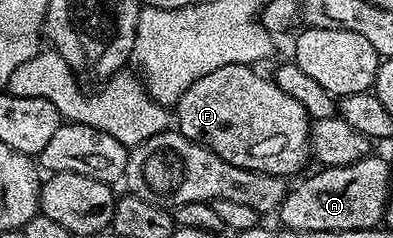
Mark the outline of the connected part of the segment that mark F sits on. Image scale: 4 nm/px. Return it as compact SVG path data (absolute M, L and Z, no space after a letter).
M227 65L222 69L212 70L211 73L203 73L202 77L197 81L187 86L187 90L175 103L175 128L181 135L188 140L193 140L196 144L204 144L205 147L210 148L215 154L219 154L219 158L223 158L227 162L231 162L240 168L247 170L255 170L256 172L266 172L267 174L275 174L276 176L283 176L286 178L292 177L292 172L297 172L305 164L305 159L310 159L311 153L309 150L309 125L311 123L309 115L303 110L303 106L299 106L299 102L295 102L295 98L291 98L288 94L283 94L283 90L279 90L276 79L265 76L260 76L250 65Z

